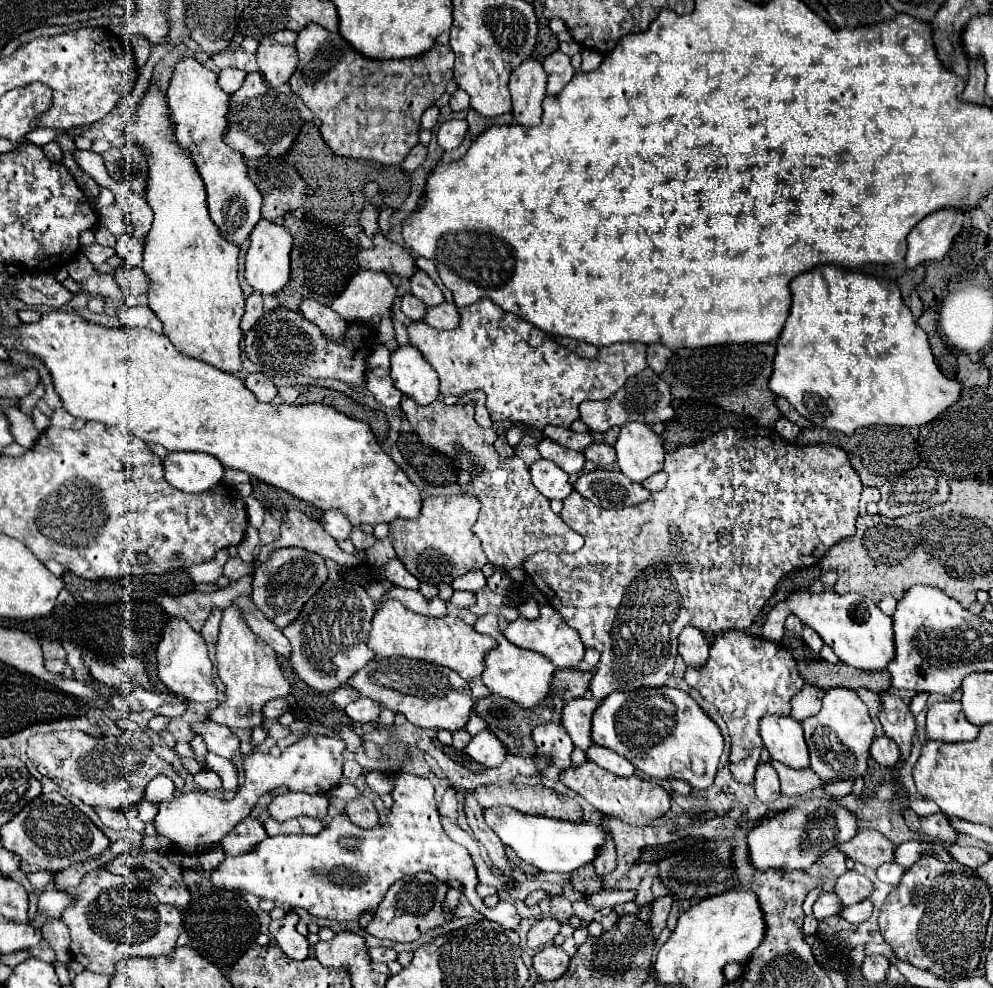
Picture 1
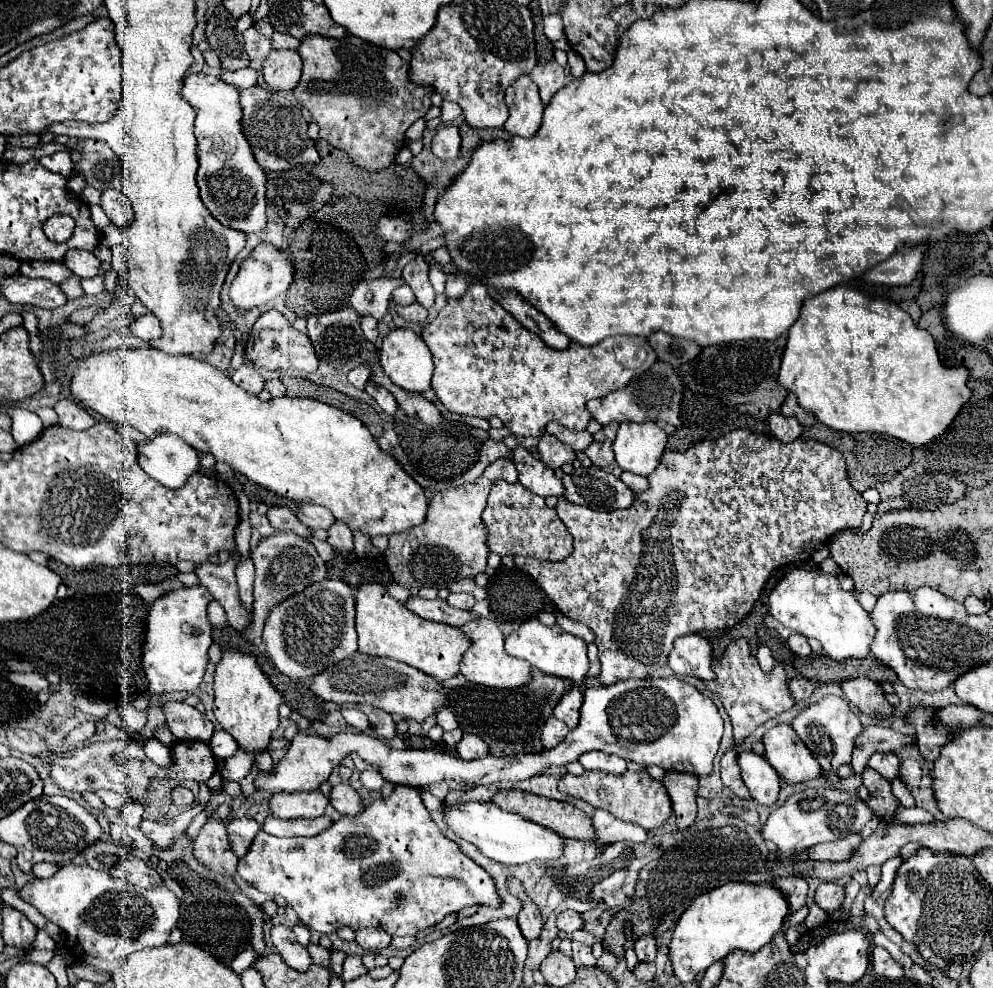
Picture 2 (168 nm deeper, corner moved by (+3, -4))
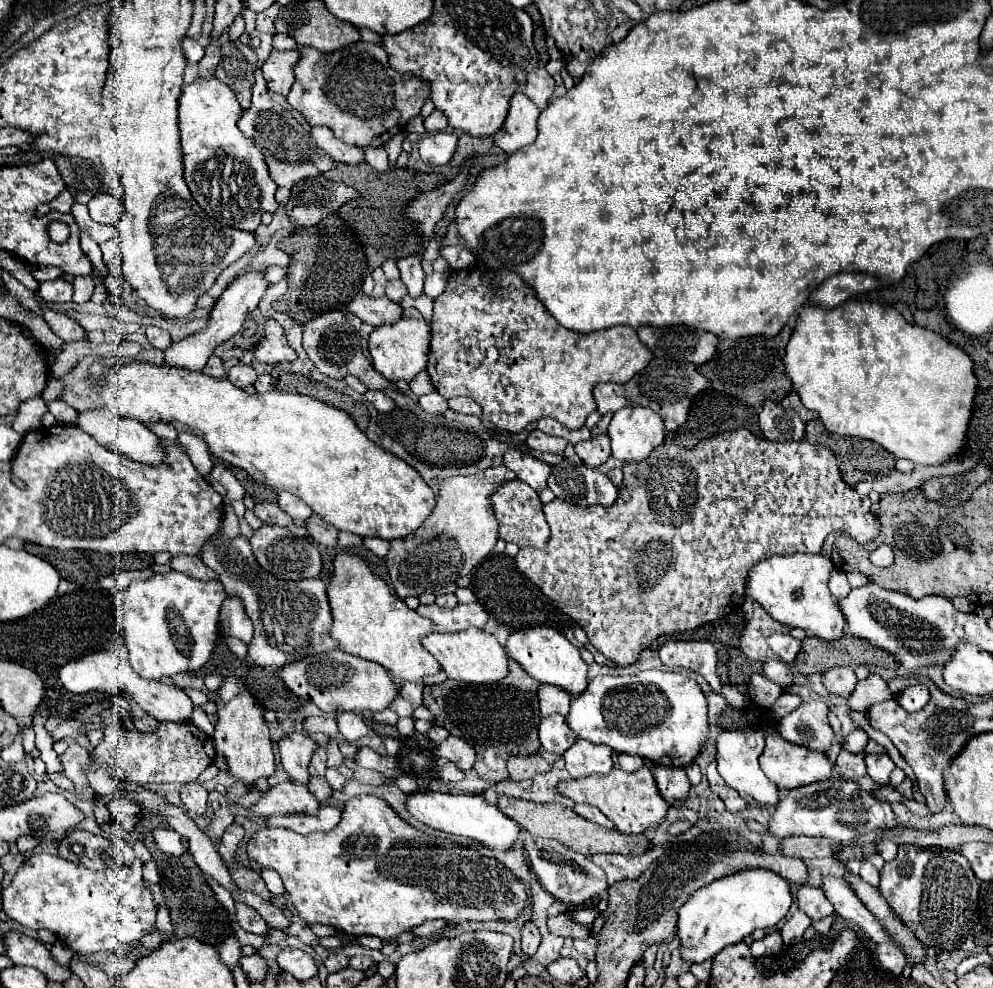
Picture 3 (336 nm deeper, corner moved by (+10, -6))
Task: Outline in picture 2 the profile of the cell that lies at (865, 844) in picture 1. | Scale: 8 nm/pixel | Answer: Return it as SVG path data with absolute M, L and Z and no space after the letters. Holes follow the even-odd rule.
M848 834L846 838L838 840L838 842L828 842L828 844L818 844L814 848L810 848L808 856L812 860L828 860L828 862L842 862L854 856L854 852L858 850L858 846L864 842L864 838L860 834Z

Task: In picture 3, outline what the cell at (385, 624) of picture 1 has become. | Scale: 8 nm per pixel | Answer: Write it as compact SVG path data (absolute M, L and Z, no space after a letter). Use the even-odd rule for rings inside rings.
M345 550L333 558L333 576L327 582L327 598L333 616L329 634L339 644L339 650L381 664L395 682L403 682L403 678L421 680L423 676L439 672L435 658L421 646L421 638L433 632L435 626L431 626L431 620L407 608L401 598L395 598L389 586L369 570L363 556Z

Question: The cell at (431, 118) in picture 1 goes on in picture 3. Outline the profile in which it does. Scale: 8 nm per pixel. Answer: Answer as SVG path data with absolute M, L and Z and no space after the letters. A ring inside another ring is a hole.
M399 132L397 136L393 136L387 144L385 144L385 150L387 150L387 154L389 154L389 168L393 168L395 166L395 160L397 160L397 156L401 154L401 142L403 142L403 138L407 136L407 132Z

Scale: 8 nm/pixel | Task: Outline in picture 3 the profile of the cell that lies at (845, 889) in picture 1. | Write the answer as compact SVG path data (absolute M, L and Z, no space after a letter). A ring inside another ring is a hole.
M803 884L797 890L797 906L801 912L805 912L811 920L821 920L825 916L833 914L833 904L825 898L821 888L813 888Z

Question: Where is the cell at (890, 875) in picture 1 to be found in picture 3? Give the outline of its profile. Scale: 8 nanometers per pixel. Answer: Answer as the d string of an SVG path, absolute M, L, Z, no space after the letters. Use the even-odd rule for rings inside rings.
M863 862L859 876L861 876L863 880L871 882L873 886L877 886L877 884L879 884L879 870L877 870L873 864L869 864L869 862Z

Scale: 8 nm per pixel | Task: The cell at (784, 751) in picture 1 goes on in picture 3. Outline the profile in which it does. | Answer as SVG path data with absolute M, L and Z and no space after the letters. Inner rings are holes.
M767 736L767 746L759 758L761 768L765 772L765 776L777 784L777 788L781 792L789 792L797 786L805 786L805 784L813 784L819 780L827 780L833 774L833 762L827 758L827 754L819 754L815 750L809 750L805 746L797 746L791 744L787 740L783 740L781 736Z

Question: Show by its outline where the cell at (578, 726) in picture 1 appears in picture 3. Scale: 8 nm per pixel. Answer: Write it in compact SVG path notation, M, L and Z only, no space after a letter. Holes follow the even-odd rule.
M539 684L537 698L539 698L541 716L551 716L551 714L567 716L571 696L565 690L559 690L559 688L551 686L551 684Z

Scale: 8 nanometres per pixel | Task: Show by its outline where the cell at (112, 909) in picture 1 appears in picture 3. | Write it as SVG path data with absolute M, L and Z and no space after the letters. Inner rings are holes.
M33 854L17 868L11 884L3 888L3 912L21 926L33 930L47 928L55 932L77 954L93 954L99 950L113 950L117 954L123 954L125 950L135 948L137 938L143 938L143 934L151 932L151 928L155 926L157 906L151 898L151 892L143 884L141 866L143 862L135 860L135 864L131 866L89 870L83 864L67 862L59 856Z

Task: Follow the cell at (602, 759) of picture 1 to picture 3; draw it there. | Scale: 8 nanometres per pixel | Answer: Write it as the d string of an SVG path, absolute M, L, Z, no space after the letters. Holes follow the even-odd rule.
M577 740L565 754L565 768L571 778L585 778L593 774L609 774L613 768L611 748L605 744L591 744Z

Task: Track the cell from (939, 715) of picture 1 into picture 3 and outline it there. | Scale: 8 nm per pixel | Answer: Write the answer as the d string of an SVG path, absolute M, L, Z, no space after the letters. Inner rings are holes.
M857 728L857 730L853 730L851 734L847 734L847 736L843 738L843 748L845 748L847 752L853 752L853 754L863 752L867 740L869 740L869 736L867 736L861 728Z

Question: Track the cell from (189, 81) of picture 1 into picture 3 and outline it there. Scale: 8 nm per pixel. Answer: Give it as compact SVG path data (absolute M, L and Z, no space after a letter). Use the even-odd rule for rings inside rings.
M201 78L184 87L179 110L183 168L191 196L219 224L255 232L261 214L275 214L279 208L275 200L277 186L269 176L263 152L237 128L243 108L235 94L217 78Z

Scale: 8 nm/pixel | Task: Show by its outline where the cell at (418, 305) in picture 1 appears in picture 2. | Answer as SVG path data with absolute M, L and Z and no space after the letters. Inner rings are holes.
M402 284L400 288L396 288L396 290L392 292L392 298L394 298L394 302L396 302L398 306L410 306L410 304L416 302L414 292L412 292L406 284Z

